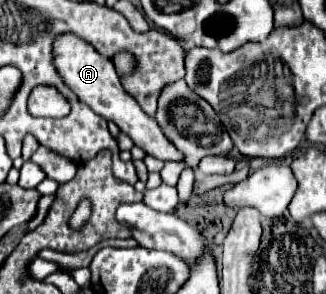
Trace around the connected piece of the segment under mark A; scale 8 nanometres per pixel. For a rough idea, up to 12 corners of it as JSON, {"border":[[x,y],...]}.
{"border":[[72,32],[54,66],[96,114],[146,154],[180,160],[158,122],[124,90],[110,58]]}

